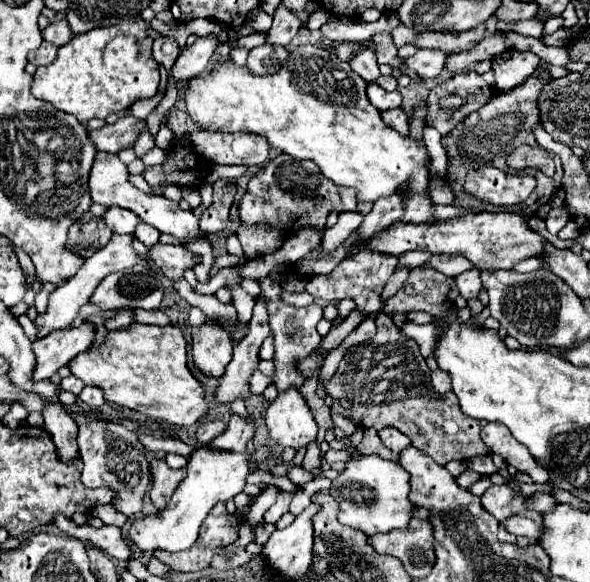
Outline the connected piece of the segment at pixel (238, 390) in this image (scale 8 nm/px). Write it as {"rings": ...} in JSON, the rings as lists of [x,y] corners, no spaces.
{"rings":[[[257,302],[253,308],[253,318],[249,322],[249,332],[243,340],[239,340],[233,348],[233,360],[229,362],[225,374],[221,376],[221,384],[215,392],[219,404],[231,404],[237,396],[249,396],[249,376],[257,368],[259,362],[259,348],[263,340],[269,336],[269,322],[267,322],[267,308],[265,304]]]}

